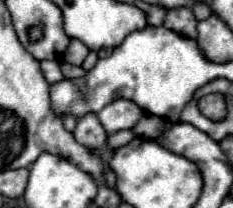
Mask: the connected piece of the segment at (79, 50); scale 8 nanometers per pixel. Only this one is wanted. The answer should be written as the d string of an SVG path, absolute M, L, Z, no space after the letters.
M71 40L71 44L69 44L69 48L67 48L63 60L69 62L69 64L75 64L75 66L81 66L81 62L85 60L87 54L89 54L89 48L87 48L83 42Z

